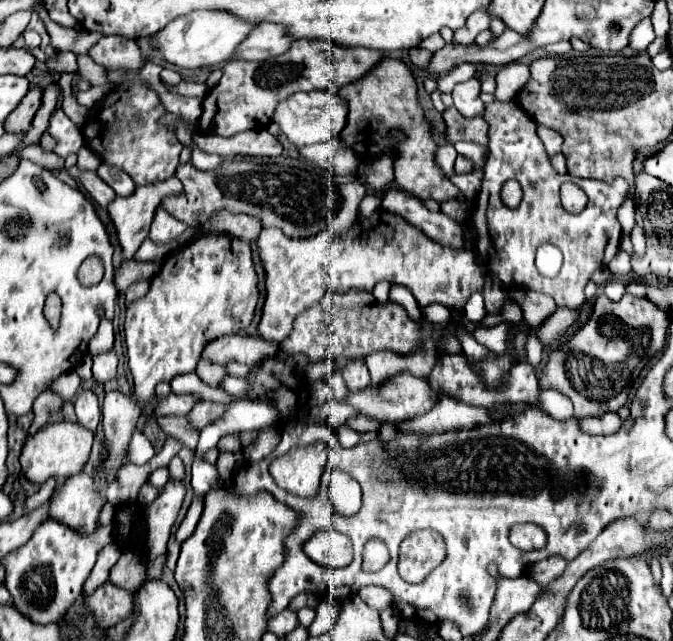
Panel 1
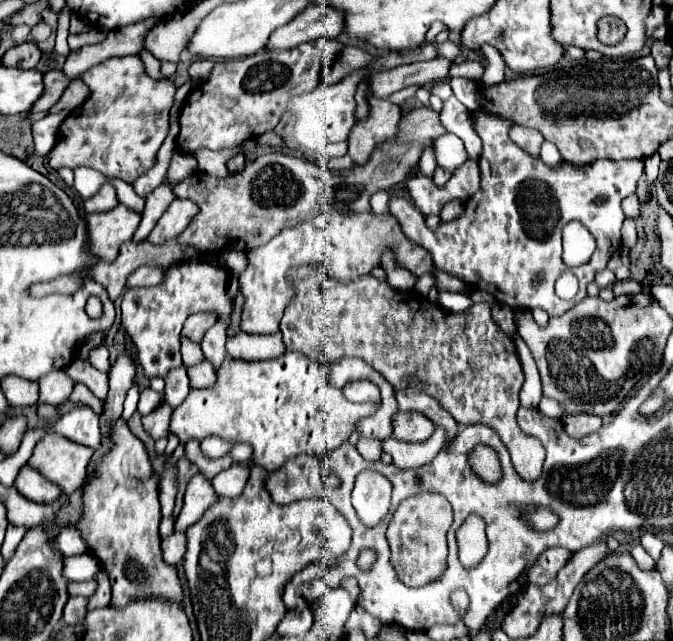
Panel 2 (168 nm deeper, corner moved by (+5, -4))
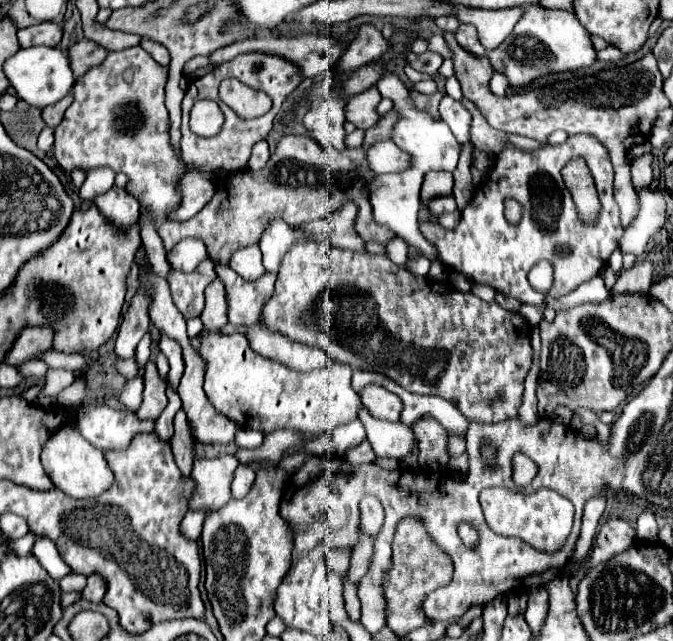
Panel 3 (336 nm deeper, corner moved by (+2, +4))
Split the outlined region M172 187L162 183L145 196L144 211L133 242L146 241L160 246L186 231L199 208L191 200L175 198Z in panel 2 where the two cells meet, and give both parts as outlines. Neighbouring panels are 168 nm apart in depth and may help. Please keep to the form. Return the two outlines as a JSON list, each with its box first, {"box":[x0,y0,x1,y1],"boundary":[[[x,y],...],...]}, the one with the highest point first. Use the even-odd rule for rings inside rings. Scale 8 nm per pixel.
[{"box":[133,184,175,242],"boundary":[[[163,184],[152,190],[150,194],[145,196],[144,211],[141,212],[141,221],[138,225],[136,233],[134,233],[133,242],[145,241],[145,238],[150,235],[150,232],[158,223],[161,214],[167,210],[171,201],[175,199],[172,193],[173,185]]]},{"box":[145,199,198,246],"boundary":[[[173,199],[167,210],[161,214],[161,218],[150,235],[145,238],[145,241],[152,243],[153,246],[160,246],[167,241],[177,239],[186,231],[190,221],[198,213],[198,209],[196,203],[191,200]]]}]

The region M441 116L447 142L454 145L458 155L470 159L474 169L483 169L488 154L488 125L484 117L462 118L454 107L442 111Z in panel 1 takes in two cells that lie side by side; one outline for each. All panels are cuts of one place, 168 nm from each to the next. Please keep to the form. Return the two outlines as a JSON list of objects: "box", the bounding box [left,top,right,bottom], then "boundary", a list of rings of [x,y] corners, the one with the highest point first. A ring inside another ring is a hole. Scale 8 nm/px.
[{"box":[441,107,488,146],"boundary":[[[450,107],[442,111],[441,116],[445,123],[445,138],[452,145],[459,141],[482,143],[482,146],[488,143],[488,125],[482,115],[473,119],[462,118],[457,109]]]},{"box":[454,141,488,169],"boundary":[[[459,141],[455,142],[454,147],[458,155],[473,162],[474,169],[483,169],[485,167],[488,149],[486,149],[486,146],[482,146],[482,143]]]}]

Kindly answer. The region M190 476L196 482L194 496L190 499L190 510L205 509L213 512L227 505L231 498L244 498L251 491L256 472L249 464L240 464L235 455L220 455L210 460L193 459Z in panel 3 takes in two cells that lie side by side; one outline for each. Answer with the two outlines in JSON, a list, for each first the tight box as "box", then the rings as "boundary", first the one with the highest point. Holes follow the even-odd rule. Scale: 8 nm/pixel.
[{"box":[190,455,240,512],"boundary":[[[235,455],[216,458],[193,459],[190,476],[196,482],[190,510],[205,509],[210,512],[227,505],[232,498],[231,484],[235,469],[240,465]]]},{"box":[231,464,256,498],"boundary":[[[240,464],[239,467],[235,469],[231,484],[232,498],[244,498],[245,495],[251,491],[255,476],[256,472],[253,471],[249,464]]]}]

